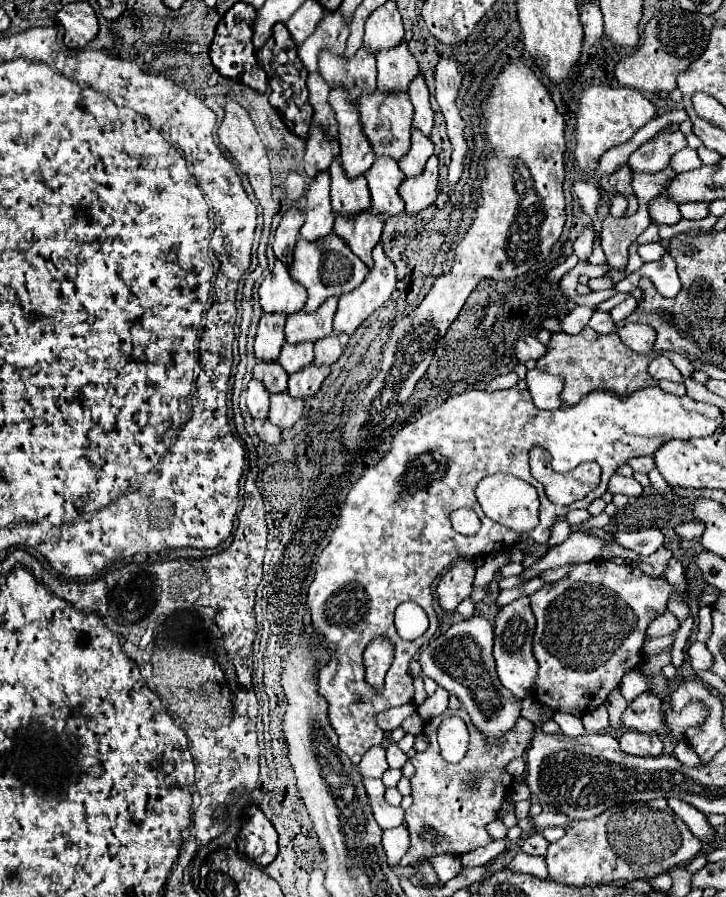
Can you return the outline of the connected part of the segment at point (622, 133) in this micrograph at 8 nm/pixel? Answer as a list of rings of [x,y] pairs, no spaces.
[[[591,85],[583,89],[577,105],[577,127],[575,127],[575,159],[585,173],[591,173],[597,165],[597,159],[611,147],[625,143],[633,133],[643,127],[647,121],[657,117],[655,105],[637,89],[631,87],[599,87]]]

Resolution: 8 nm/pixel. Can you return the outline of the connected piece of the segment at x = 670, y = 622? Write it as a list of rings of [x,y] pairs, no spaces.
[[[663,613],[659,615],[647,629],[647,637],[649,639],[655,639],[655,637],[663,637],[663,635],[669,635],[673,631],[677,631],[679,627],[679,621],[671,615],[671,613]]]

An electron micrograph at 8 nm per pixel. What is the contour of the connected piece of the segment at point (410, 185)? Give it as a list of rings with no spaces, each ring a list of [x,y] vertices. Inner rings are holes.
[[[437,155],[429,157],[425,163],[425,173],[421,177],[405,177],[405,181],[399,185],[399,195],[405,201],[407,213],[417,213],[431,205],[437,195]]]

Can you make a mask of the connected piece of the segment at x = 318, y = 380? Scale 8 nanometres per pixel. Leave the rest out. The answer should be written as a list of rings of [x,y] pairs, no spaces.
[[[307,365],[301,373],[289,377],[289,395],[293,397],[311,397],[319,391],[323,379],[329,375],[329,365]]]

